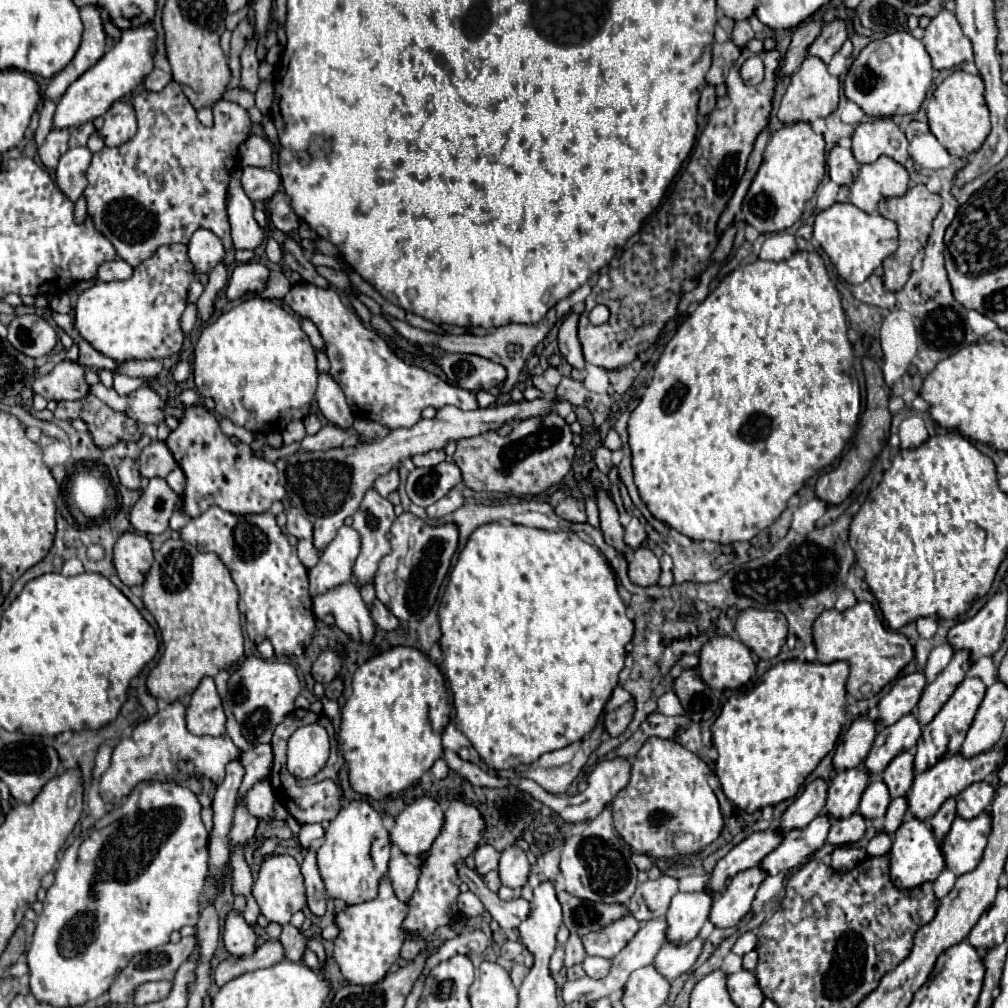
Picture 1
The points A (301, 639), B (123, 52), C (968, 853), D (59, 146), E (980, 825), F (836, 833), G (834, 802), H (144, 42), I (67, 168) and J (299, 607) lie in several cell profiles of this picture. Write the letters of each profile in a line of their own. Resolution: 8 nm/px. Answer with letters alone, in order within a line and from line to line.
A J
B H
C E
D
F
G
I

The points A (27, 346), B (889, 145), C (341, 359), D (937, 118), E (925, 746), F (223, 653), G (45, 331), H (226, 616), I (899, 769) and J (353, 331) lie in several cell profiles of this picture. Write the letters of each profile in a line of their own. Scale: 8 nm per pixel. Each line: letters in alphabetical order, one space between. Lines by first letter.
A G
B
C J
D
E
F H
I

